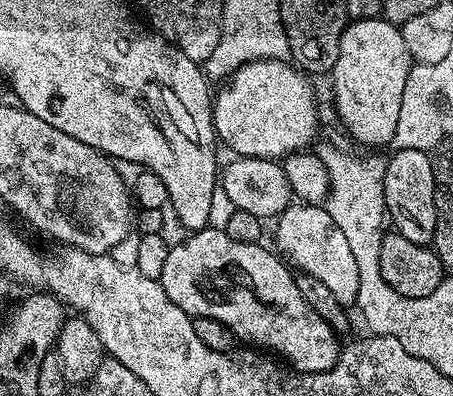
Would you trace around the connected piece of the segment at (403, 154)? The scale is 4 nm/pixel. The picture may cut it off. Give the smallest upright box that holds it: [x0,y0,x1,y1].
[383,149,437,246]

